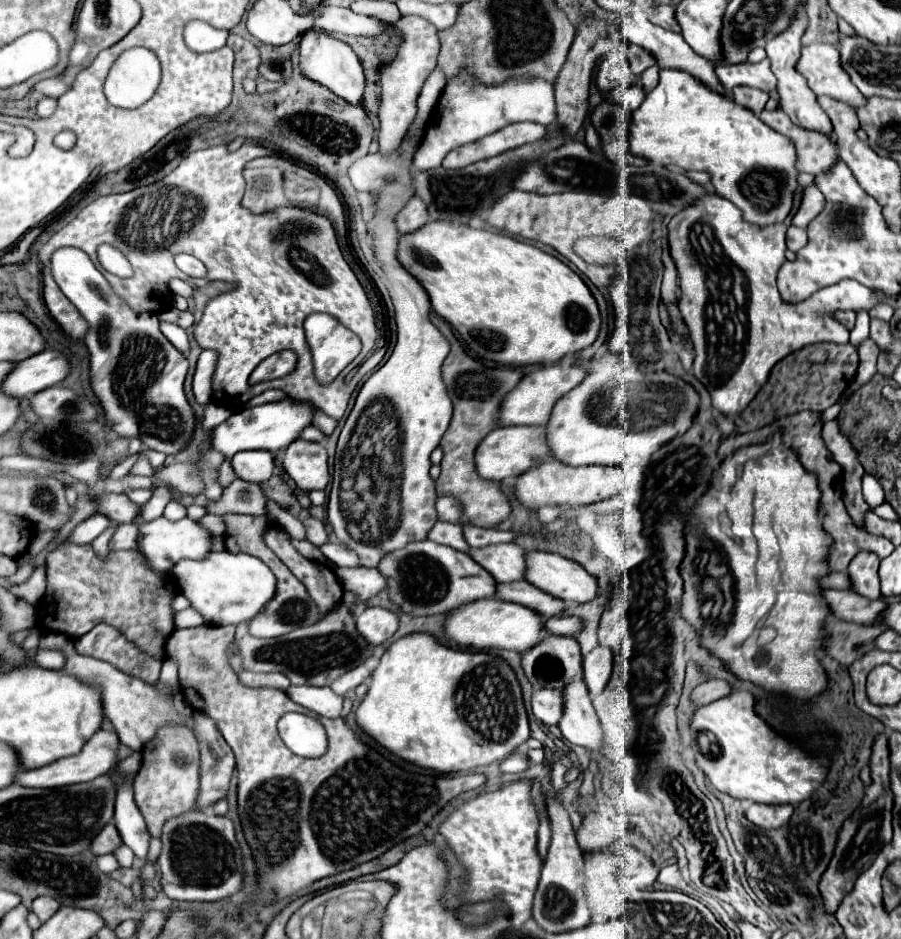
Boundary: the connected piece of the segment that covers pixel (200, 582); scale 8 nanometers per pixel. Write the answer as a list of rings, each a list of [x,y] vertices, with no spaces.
[[[228,550],[210,552],[202,560],[180,560],[170,572],[178,590],[190,600],[190,606],[202,614],[206,624],[214,626],[248,622],[266,602],[270,602],[276,590],[276,578],[262,560],[250,554],[232,554]]]

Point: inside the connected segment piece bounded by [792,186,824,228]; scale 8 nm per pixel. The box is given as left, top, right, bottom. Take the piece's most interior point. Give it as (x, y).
(811, 204)

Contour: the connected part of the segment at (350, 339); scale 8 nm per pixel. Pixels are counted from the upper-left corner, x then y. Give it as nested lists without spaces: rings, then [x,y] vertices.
[[[310,314],[304,322],[304,332],[314,356],[314,376],[324,386],[330,384],[362,348],[354,332],[326,314]]]

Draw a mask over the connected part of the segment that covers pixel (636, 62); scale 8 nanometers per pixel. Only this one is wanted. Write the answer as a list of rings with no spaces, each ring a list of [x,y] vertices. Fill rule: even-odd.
[[[630,46],[630,50],[628,50],[628,62],[630,62],[630,68],[632,68],[632,72],[636,76],[640,76],[646,68],[650,68],[650,66],[656,64],[654,56],[646,54],[646,50],[642,50],[638,46]]]

